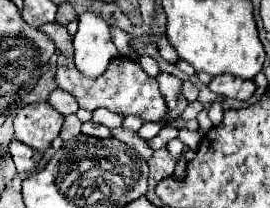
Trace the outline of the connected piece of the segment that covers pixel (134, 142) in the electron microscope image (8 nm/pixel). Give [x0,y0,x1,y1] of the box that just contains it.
[111,127,153,161]

